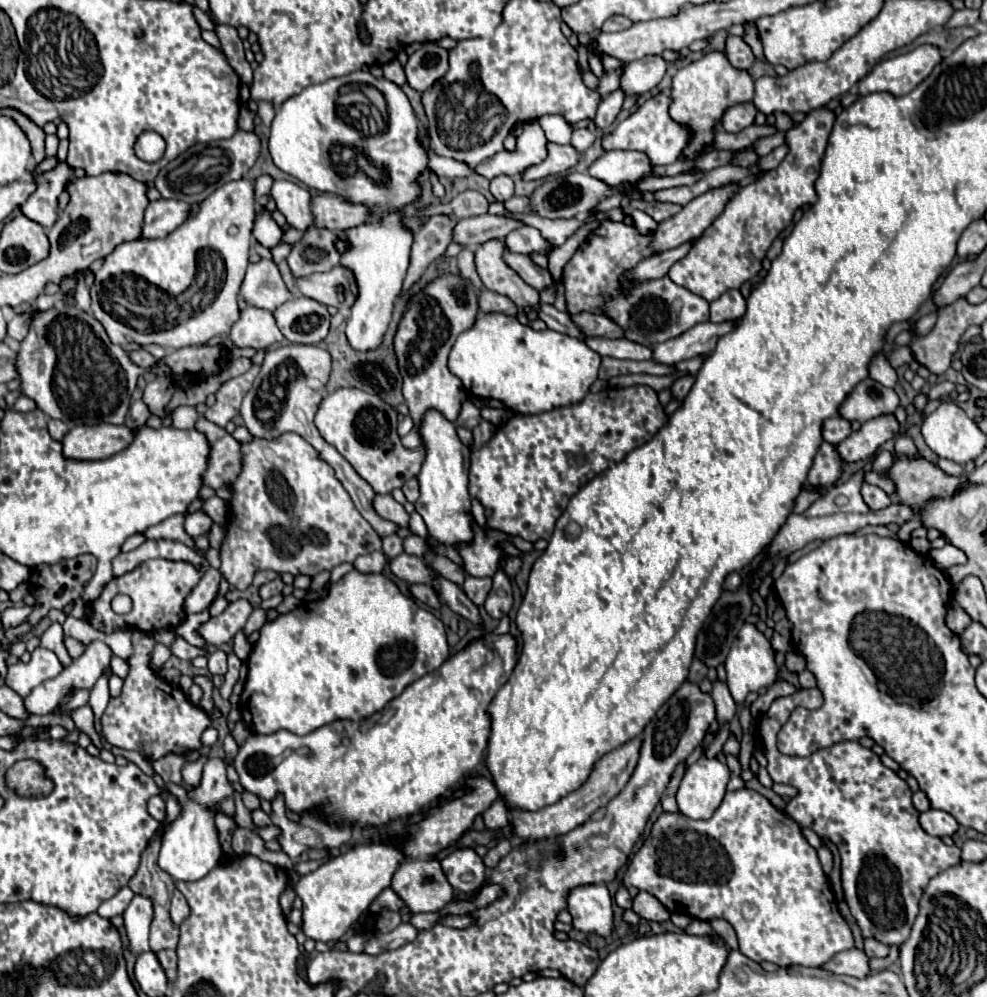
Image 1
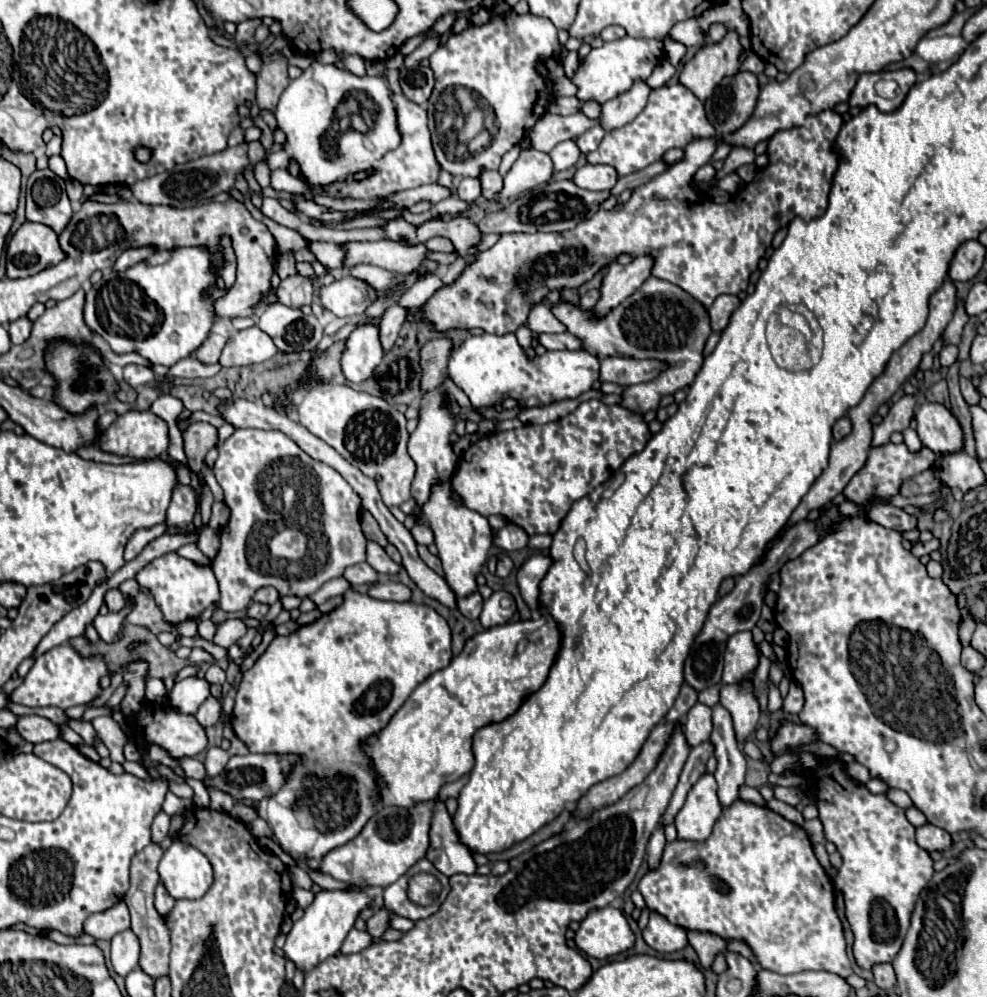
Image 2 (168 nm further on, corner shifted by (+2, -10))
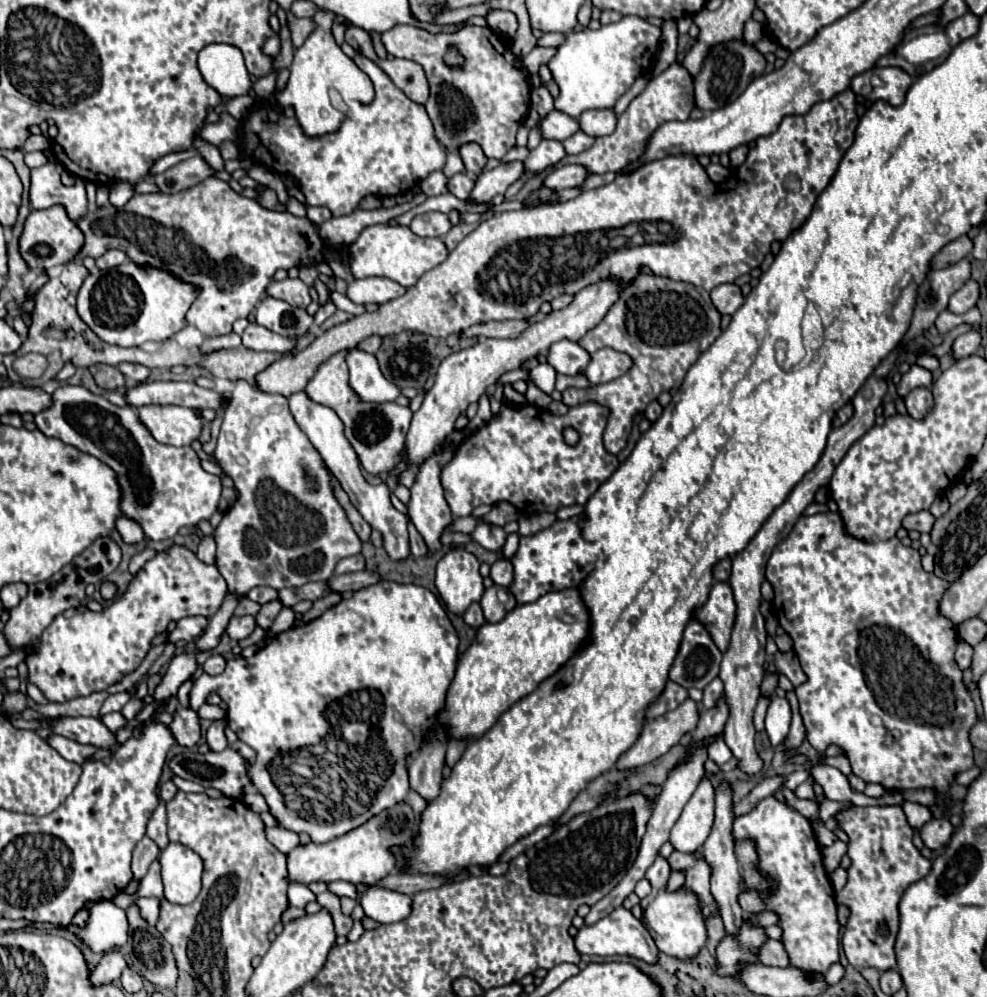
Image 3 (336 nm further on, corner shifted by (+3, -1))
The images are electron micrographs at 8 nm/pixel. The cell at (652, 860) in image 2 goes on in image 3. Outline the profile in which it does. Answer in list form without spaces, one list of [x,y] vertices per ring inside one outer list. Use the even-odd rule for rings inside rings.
[[[657,855],[657,859],[653,861],[653,865],[649,867],[649,871],[645,875],[653,885],[653,891],[645,899],[641,899],[641,909],[643,909],[641,921],[643,921],[645,929],[651,933],[659,951],[663,951],[665,955],[671,955],[671,957],[687,959],[687,957],[697,955],[697,951],[705,945],[705,939],[707,939],[705,919],[701,917],[697,897],[691,891],[687,891],[685,887],[681,887],[675,893],[665,893],[663,887],[669,879],[669,873],[671,873],[671,867],[669,867],[667,859]]]

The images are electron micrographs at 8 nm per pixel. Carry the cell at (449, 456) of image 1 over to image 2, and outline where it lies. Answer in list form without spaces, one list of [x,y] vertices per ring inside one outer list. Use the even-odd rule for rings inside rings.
[[[450,480],[446,484],[438,484],[430,496],[430,504],[424,508],[426,520],[436,536],[438,546],[438,558],[442,560],[444,568],[444,580],[448,582],[450,590],[456,594],[456,598],[466,598],[478,590],[476,576],[482,570],[482,564],[486,562],[488,550],[492,546],[492,528],[484,516],[478,516],[476,512],[470,512],[468,508],[462,508],[460,504],[454,504],[454,498],[450,496]]]

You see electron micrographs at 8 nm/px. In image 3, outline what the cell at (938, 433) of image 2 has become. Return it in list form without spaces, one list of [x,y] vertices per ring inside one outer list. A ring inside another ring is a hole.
[[[925,387],[913,389],[905,397],[905,407],[913,419],[923,419],[929,411],[933,411],[933,393]]]

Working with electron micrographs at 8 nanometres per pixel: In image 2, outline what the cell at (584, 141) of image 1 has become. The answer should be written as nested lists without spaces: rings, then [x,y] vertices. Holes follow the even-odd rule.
[[[566,140],[566,142],[560,142],[556,144],[550,152],[548,152],[550,160],[552,160],[552,166],[554,166],[554,172],[560,172],[560,170],[566,170],[570,166],[576,164],[580,152],[578,152],[578,146],[574,144],[574,140]]]

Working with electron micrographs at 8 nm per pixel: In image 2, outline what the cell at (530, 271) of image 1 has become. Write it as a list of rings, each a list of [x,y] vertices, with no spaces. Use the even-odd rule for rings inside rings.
[[[650,276],[632,296],[628,296],[618,308],[612,308],[602,320],[586,320],[586,312],[588,310],[568,304],[556,304],[552,308],[552,314],[568,328],[570,334],[582,340],[584,350],[592,356],[656,358],[668,362],[666,370],[662,370],[658,378],[624,388],[620,406],[634,414],[646,414],[648,410],[658,408],[662,396],[674,394],[676,390],[682,390],[694,382],[694,376],[704,360],[704,344],[712,334],[710,316],[698,300],[694,300],[676,284]]]

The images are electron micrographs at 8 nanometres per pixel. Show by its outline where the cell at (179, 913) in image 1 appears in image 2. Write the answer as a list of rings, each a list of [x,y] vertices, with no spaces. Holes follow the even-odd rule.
[[[158,884],[154,892],[154,908],[158,910],[160,916],[166,916],[166,912],[170,912],[172,906],[174,906],[174,898],[166,892],[164,884]]]

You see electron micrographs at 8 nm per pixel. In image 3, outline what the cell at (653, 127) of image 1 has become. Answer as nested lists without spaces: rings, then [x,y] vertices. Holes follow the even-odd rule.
[[[673,63],[669,69],[665,69],[661,75],[653,77],[645,91],[631,101],[627,111],[619,117],[617,129],[611,135],[597,137],[593,147],[583,151],[581,155],[567,155],[557,163],[557,167],[567,165],[567,163],[579,163],[587,167],[589,173],[607,173],[607,171],[621,171],[633,161],[637,161],[647,145],[651,135],[667,121],[687,121],[689,113],[695,107],[695,95],[693,95],[693,77],[681,63]]]

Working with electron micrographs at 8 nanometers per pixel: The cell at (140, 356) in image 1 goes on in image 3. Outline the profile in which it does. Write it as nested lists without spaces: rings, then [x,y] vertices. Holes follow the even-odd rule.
[[[121,363],[119,365],[121,373],[129,379],[129,381],[135,381],[135,383],[143,383],[149,379],[149,369],[145,365],[139,365],[139,363]]]

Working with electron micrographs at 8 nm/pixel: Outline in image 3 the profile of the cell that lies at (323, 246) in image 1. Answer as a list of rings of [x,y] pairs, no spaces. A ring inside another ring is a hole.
[[[287,277],[285,281],[271,281],[267,287],[267,295],[287,301],[295,307],[307,307],[311,303],[309,287],[299,277],[295,277],[295,279]]]

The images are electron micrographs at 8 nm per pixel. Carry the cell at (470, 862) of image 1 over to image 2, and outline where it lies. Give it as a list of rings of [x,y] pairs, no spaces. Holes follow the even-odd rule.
[[[438,798],[434,800],[432,808],[432,822],[430,822],[430,846],[426,858],[446,876],[452,874],[474,874],[476,864],[472,854],[458,844],[458,832],[454,832],[452,818],[446,810],[446,804]]]

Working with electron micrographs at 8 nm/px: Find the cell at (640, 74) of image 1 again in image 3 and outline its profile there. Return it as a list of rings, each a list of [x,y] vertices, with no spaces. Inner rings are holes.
[[[589,109],[583,111],[579,117],[579,125],[587,135],[601,137],[601,135],[611,135],[615,131],[617,115],[613,109]]]

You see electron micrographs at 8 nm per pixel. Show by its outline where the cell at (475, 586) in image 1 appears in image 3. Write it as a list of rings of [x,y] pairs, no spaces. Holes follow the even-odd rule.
[[[471,603],[469,607],[467,607],[467,611],[463,613],[463,619],[465,619],[465,623],[469,623],[471,627],[481,627],[483,623],[485,623],[485,617],[483,617],[483,611],[481,611],[481,605],[479,603]]]

